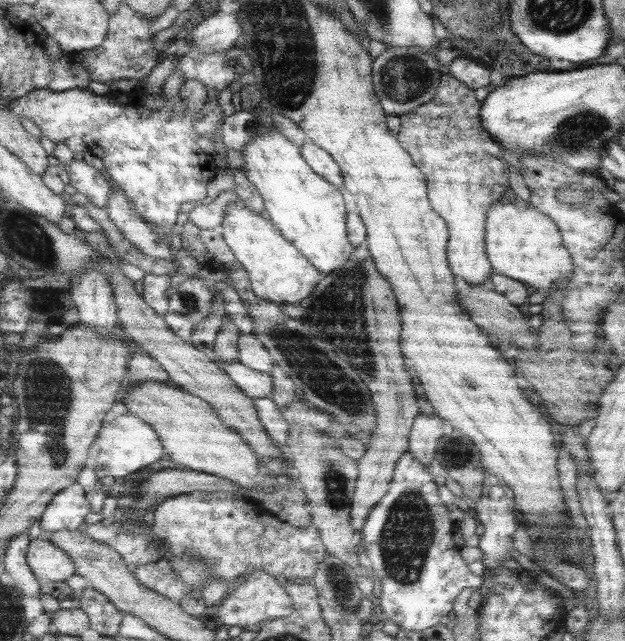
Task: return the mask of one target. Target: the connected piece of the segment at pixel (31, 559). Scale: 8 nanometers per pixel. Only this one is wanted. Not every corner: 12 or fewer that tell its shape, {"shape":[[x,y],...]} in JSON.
{"shape":[[41,536],[29,541],[32,574],[64,582],[75,574],[66,552]]}

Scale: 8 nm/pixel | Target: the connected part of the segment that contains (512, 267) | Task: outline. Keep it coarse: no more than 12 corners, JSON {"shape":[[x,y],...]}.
{"shape":[[528,202],[488,210],[493,273],[543,293],[574,265],[557,224]]}

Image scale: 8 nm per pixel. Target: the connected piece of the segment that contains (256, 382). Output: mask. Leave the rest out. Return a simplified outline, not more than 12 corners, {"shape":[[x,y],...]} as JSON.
{"shape":[[213,360],[252,400],[271,396],[273,378],[238,362]]}

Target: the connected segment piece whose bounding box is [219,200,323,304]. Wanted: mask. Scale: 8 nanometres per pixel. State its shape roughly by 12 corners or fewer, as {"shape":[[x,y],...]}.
{"shape":[[240,200],[219,229],[258,298],[300,303],[322,273]]}

